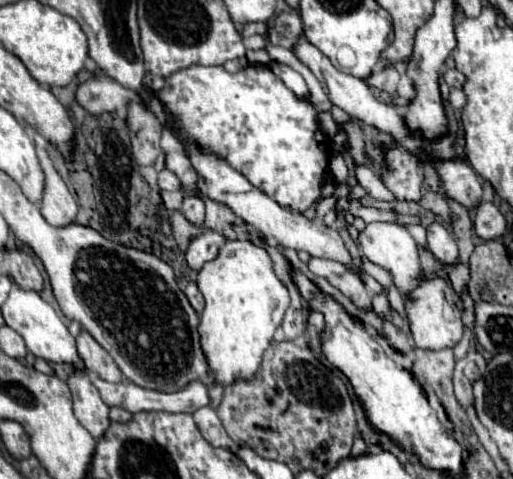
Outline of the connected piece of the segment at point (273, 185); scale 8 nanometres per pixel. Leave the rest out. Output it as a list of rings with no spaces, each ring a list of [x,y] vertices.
[[[191,65],[169,75],[163,89],[157,91],[157,97],[165,109],[163,125],[181,145],[195,145],[205,153],[227,161],[235,171],[245,175],[251,185],[261,189],[281,207],[305,213],[321,197],[321,183],[329,167],[331,143],[319,131],[317,111],[311,101],[289,91],[269,65],[247,65],[237,73],[227,73],[223,67]]]

